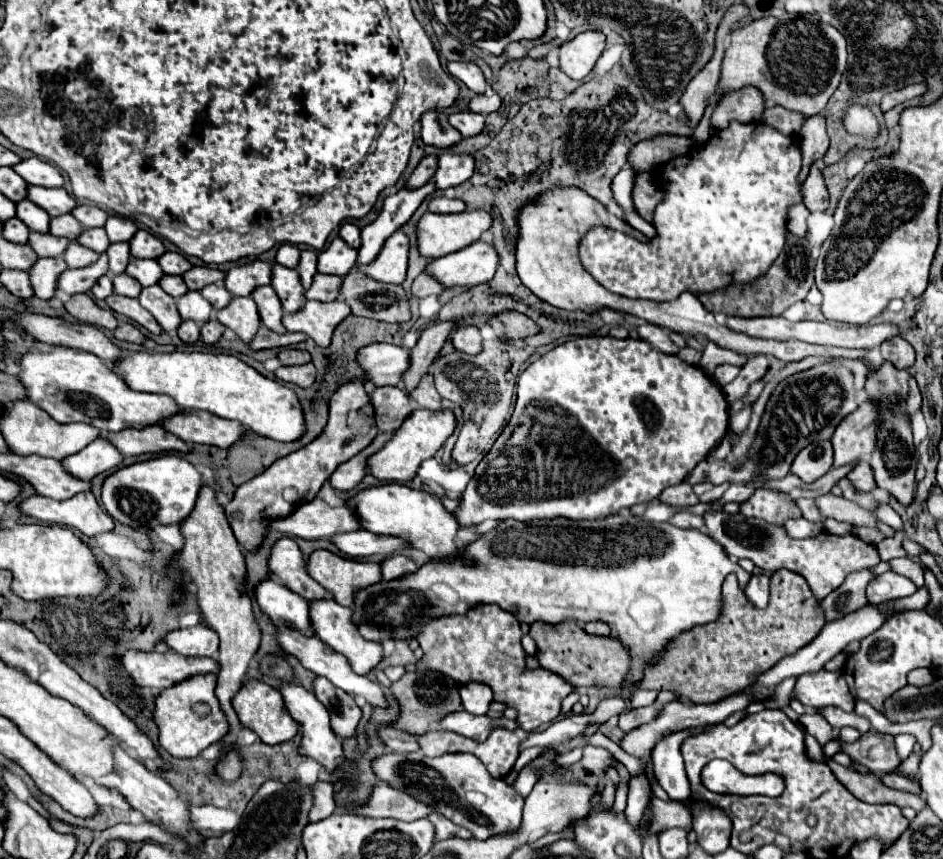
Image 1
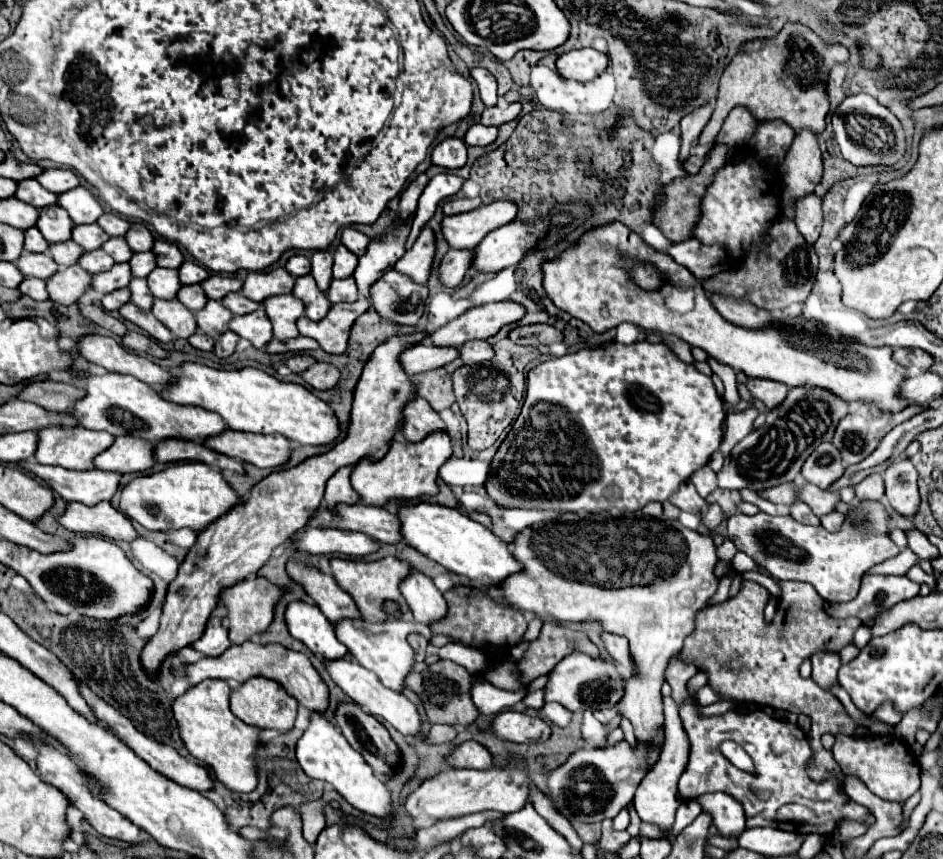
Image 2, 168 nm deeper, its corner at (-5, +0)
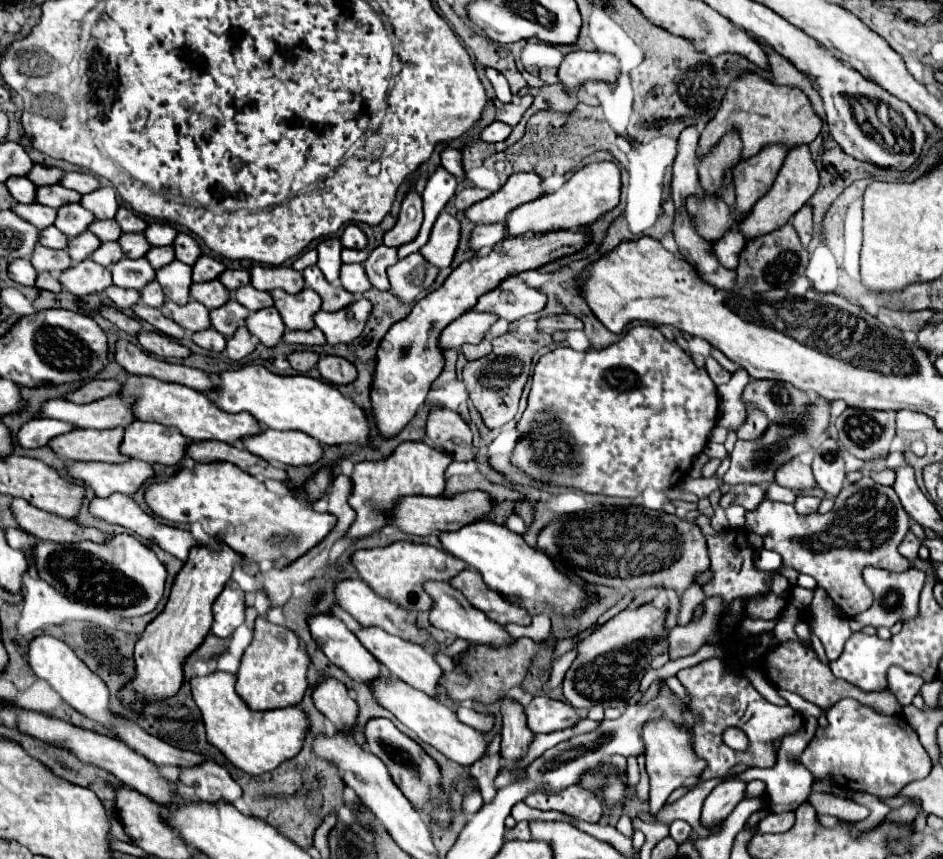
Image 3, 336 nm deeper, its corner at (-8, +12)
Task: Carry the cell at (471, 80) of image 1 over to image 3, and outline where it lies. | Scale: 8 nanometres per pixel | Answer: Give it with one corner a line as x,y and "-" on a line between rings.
485,68
485,74
487,74
489,82
493,84
493,90
495,90
497,100
501,100
501,102
511,102
511,90
509,90
509,84
507,84
505,76
501,76
501,72
497,72
497,70
493,70
493,68

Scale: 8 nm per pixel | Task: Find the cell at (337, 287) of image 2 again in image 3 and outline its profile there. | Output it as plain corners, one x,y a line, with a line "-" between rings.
343,264
339,280
341,280
341,286
351,294
363,294
371,288
361,264

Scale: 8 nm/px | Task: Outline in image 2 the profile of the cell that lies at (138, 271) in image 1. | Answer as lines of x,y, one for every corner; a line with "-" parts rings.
154,268
154,272
150,272
148,276
148,288
160,300
174,300
178,290
182,288
182,282
176,270

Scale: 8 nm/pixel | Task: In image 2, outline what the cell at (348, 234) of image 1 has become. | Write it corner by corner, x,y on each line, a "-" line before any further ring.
344,228
342,232
342,244
356,256
362,256
370,244
370,238
364,236
362,232
354,230
354,228

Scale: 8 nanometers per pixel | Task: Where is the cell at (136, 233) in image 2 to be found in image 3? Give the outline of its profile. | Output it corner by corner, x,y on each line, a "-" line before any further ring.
151,222
147,224
143,236
149,240
151,246
167,246
173,244
177,230
171,224
163,224
163,222

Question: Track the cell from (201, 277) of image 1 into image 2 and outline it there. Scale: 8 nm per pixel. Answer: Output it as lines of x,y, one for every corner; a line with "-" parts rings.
214,274
210,276
210,280
206,280
206,284
202,284
202,288
210,300
222,300
226,294
238,292
242,288
242,280

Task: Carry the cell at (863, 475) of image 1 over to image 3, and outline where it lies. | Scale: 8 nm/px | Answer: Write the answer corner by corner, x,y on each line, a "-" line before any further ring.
885,468
885,470
879,470
879,472
871,472
871,478
873,478
877,484
893,486
893,482
895,482
895,472
893,472
891,468

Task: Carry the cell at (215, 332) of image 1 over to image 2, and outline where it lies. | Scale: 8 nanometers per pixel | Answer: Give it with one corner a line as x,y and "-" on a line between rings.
230,330
224,332
224,334
218,338
216,346
214,346
216,356
218,356
218,358
228,358
228,356
232,356
234,350
236,350
238,340
240,340
240,338
238,338
234,332
230,332

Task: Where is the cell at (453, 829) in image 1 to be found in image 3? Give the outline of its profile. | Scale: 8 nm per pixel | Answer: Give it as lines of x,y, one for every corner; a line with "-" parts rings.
517,822
513,828
507,828
507,840
531,840
527,822

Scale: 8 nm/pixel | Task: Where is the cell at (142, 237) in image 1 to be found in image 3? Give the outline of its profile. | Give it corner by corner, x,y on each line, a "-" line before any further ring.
179,232
175,236
173,248
175,248
175,258
189,266
193,266
195,260
201,256
201,248
199,248
197,240
193,240
189,234
183,234
183,232

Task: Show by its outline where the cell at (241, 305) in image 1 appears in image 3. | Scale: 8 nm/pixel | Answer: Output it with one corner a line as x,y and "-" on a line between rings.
269,306
269,308
261,308
257,312
253,312
247,320
245,326
249,328
249,332
253,336
257,336
261,340
261,344
265,346
275,346
283,332
285,332
285,324
277,312
277,308

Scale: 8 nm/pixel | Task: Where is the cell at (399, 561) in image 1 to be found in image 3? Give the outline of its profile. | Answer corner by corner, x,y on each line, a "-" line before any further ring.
427,580
427,582
423,584
423,588
425,588
425,592
431,596
431,600
433,600
433,606
431,606
431,610
429,610
429,622
431,622
435,628
445,630
445,632
451,632
451,634
455,634
457,638
463,638
463,640
467,640
467,642
471,642
471,644
507,646
507,644
513,642
501,624
487,620
487,616
485,616
481,610
473,608
473,606
465,600
465,596
463,596
461,592
457,592
449,582

